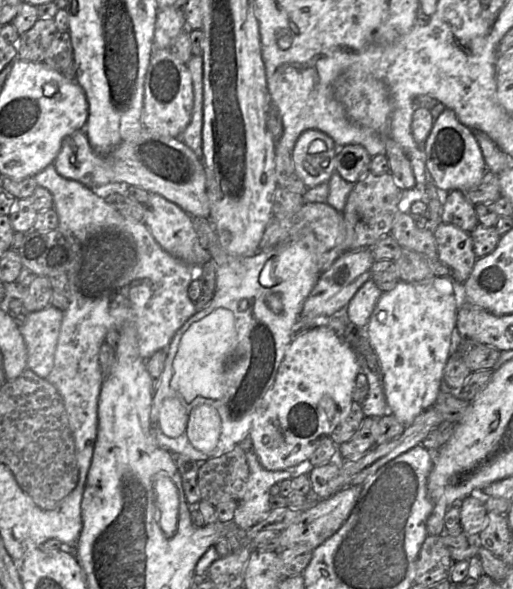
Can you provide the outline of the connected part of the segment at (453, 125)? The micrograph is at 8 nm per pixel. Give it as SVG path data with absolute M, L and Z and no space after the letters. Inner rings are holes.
M446 108L433 122L422 149L426 168L442 193L473 188L481 182L488 170L474 132L462 124L455 112L449 108Z

